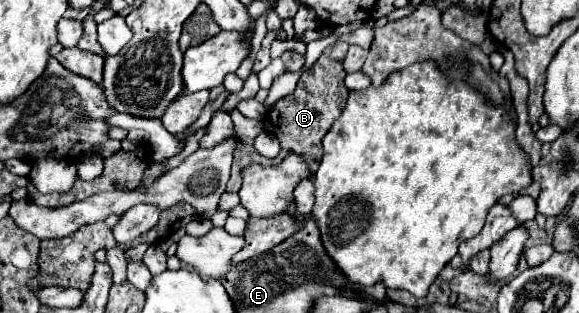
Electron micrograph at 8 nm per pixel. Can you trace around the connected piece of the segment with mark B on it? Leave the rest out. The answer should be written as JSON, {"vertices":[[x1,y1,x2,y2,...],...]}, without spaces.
{"vertices":[[338,45,338,49,324,49,322,55,318,57,318,61,312,65,312,67,306,67,300,75,300,81,298,81,298,87,292,95,280,99,274,109,268,113,268,117,264,117,264,127,266,131,274,133,278,139,280,139,280,155,276,159,267,159,260,157,256,149,240,143,238,145,238,151,234,153,234,163,232,163,232,177,230,177,230,183,228,183,228,191,238,191,240,189,240,179,242,179,242,169,248,167,250,163,260,163,260,165,270,165,270,163,282,163,282,159,288,155,288,151,300,155,310,173,314,175,318,165,320,165,320,159,322,159,322,139,324,135,330,131,332,123,340,117,344,105,346,105,346,97,350,95,350,89,344,87,344,77,346,77,346,71,344,71,344,57,346,57,346,49,348,45]]}

